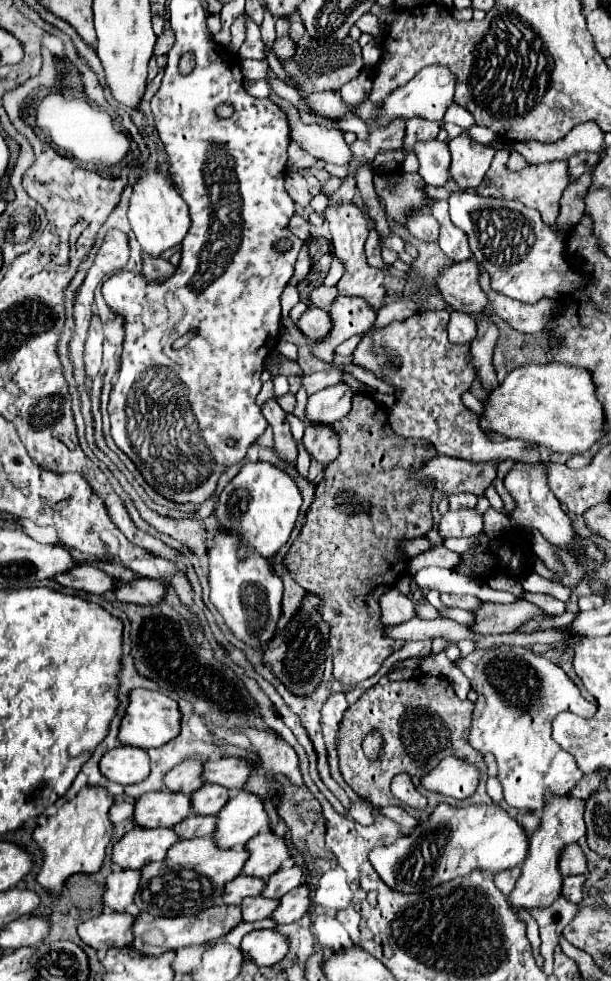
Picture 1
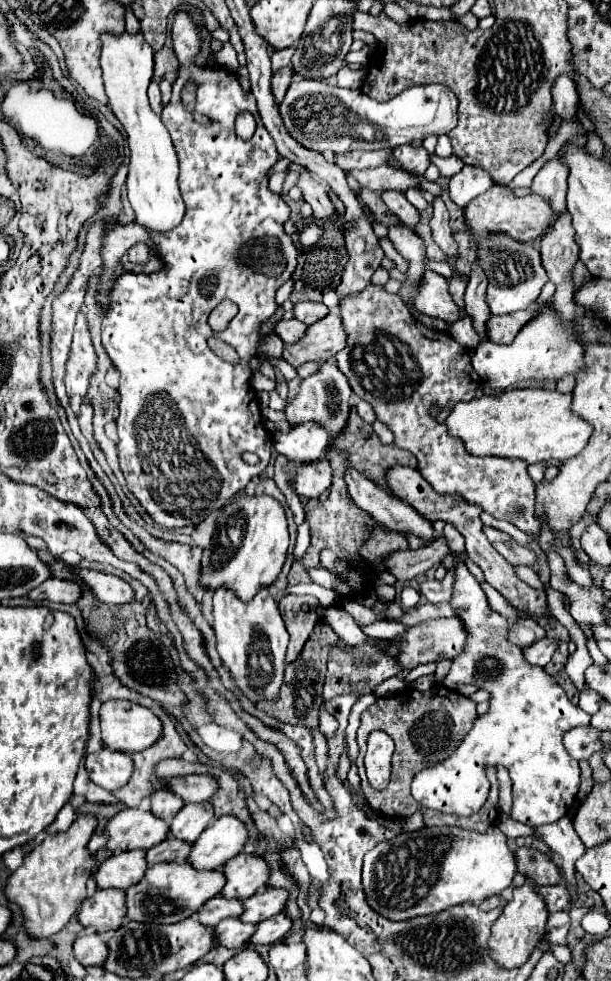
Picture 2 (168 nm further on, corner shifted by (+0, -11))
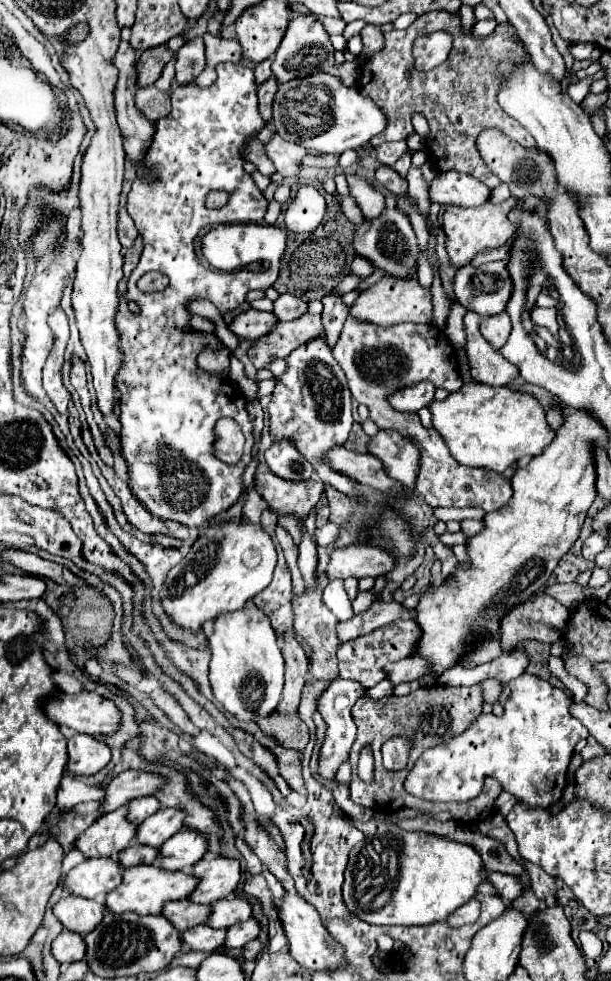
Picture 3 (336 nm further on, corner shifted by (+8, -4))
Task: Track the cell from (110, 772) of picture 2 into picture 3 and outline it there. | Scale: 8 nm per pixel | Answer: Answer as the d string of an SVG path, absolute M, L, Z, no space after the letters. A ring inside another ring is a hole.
M75 734L67 740L67 756L67 772L91 776L109 764L111 750L95 736Z

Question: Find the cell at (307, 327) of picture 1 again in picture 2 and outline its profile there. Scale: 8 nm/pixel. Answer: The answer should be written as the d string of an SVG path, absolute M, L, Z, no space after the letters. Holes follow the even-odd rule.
M297 319L291 321L279 321L275 327L277 335L283 339L283 343L297 343L305 333L307 333L307 325L303 325Z

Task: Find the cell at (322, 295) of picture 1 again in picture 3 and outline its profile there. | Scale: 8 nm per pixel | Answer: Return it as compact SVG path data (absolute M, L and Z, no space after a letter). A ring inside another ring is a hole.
M281 294L273 302L273 314L279 320L297 320L305 312L307 312L307 304L301 302L301 298L297 298L293 294Z

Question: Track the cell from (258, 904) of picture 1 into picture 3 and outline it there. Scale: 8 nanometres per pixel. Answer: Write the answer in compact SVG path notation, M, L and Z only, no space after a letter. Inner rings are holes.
M205 924L181 932L181 942L185 950L193 952L215 952L221 948L223 940L225 940L225 930L209 930L209 926Z

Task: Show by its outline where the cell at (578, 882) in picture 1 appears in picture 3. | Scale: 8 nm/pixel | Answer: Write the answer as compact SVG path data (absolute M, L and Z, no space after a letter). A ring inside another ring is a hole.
M489 874L489 882L493 884L493 888L497 890L497 896L509 904L513 898L517 898L521 892L523 892L523 882L515 876L509 876L509 874Z

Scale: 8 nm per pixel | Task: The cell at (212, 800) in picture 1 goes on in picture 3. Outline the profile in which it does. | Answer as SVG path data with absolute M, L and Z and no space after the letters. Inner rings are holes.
M161 808L137 826L135 840L139 844L159 848L167 838L171 838L183 828L183 818L185 818L185 812L181 810Z

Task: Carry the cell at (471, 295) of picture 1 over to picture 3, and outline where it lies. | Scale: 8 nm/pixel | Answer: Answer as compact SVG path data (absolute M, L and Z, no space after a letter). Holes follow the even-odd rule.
M381 278L375 286L359 294L355 304L349 308L349 314L361 322L371 322L377 326L393 326L401 322L429 324L433 318L431 310L433 310L431 292L421 288L417 278L413 278L413 282L393 282L393 278Z

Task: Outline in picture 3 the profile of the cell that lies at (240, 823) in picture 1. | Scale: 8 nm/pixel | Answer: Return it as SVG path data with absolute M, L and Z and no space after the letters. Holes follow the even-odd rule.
M183 828L175 836L163 842L157 856L157 866L163 870L181 870L189 872L195 862L207 852L207 840L203 834Z

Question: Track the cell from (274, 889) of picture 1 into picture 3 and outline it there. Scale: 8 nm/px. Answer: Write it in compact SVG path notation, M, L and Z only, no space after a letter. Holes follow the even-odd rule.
M233 896L233 898L223 898L211 904L211 914L207 924L211 928L229 928L237 922L245 922L251 918L251 906L247 904L245 898Z

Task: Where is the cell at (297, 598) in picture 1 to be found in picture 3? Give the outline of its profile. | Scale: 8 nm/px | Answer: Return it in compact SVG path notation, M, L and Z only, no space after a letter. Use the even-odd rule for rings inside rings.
M293 632L285 634L283 644L281 644L281 652L285 658L285 688L283 688L283 698L277 706L277 712L281 716L295 716L299 696L305 686L303 674L307 672L307 658L305 658L305 652L299 646Z

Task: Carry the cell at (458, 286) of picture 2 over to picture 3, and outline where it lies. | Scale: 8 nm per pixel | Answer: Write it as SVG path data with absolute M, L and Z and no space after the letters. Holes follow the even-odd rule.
M467 312L465 330L467 330L465 352L467 352L473 380L483 382L483 384L493 384L493 386L507 386L519 378L517 366L507 362L479 334L479 316L477 314Z

